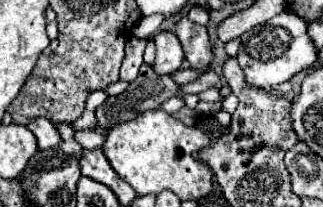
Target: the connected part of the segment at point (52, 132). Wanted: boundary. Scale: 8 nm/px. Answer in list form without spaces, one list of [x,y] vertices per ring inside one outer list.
[[[38,118],[38,120],[32,120],[28,124],[28,128],[34,132],[34,136],[38,138],[38,148],[40,150],[48,150],[48,148],[58,148],[62,138],[60,138],[60,132],[56,130],[56,126],[52,122],[48,122],[46,118]]]

